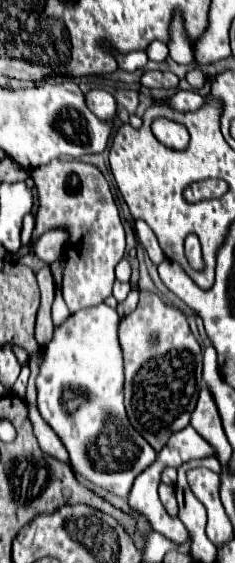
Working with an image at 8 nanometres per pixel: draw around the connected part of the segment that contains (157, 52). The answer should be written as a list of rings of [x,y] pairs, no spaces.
[[[153,41],[153,43],[147,47],[147,57],[149,57],[151,61],[165,61],[167,55],[169,55],[169,49],[167,49],[167,45],[161,43],[161,41]]]

